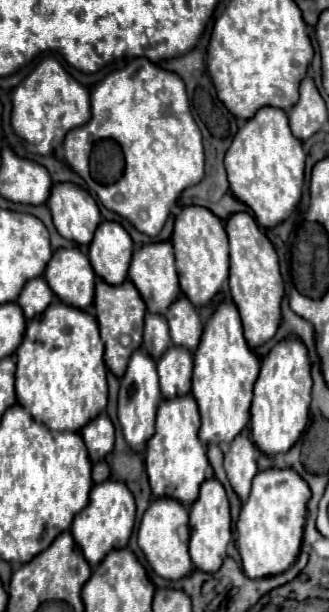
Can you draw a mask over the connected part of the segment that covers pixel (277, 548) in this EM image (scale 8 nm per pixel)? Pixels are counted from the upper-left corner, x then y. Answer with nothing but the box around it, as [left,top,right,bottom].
[236,467,310,579]

